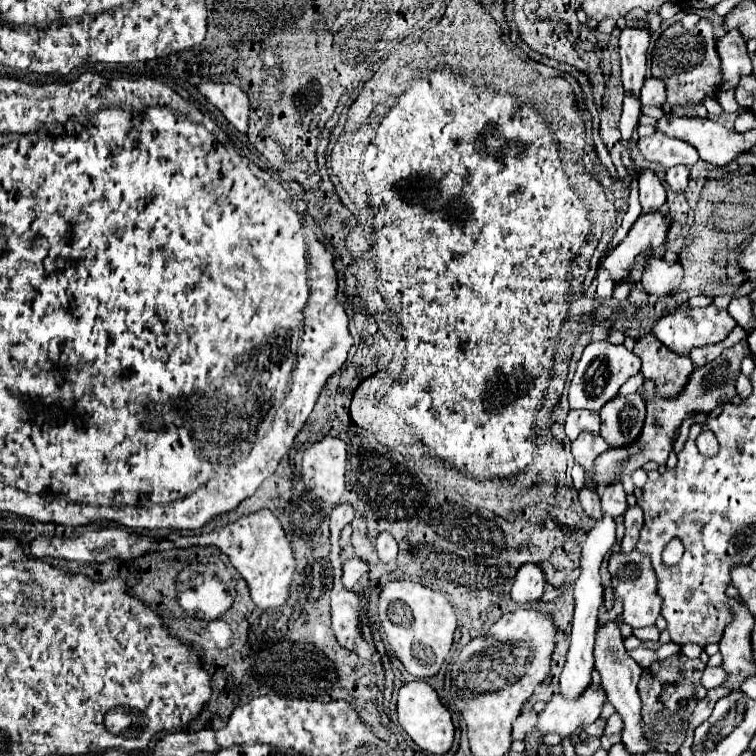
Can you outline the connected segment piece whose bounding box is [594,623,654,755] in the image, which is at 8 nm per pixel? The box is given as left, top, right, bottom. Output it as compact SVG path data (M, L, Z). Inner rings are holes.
M608 623L604 627L598 629L596 633L596 645L594 645L594 667L598 669L600 677L602 677L602 685L606 689L608 701L616 707L616 713L622 717L624 721L624 729L622 729L622 743L626 745L626 749L630 753L640 753L646 755L650 751L654 751L654 745L650 745L650 741L644 737L642 731L642 717L640 717L640 695L638 695L638 679L642 675L642 667L638 667L638 663L628 657L626 649L624 649L624 639L620 635L618 623Z

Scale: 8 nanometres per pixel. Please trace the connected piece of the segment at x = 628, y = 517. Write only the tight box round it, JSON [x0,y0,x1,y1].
[622,505,644,553]

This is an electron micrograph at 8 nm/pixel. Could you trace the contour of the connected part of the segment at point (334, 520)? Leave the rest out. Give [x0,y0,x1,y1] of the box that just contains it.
[330,503,354,547]

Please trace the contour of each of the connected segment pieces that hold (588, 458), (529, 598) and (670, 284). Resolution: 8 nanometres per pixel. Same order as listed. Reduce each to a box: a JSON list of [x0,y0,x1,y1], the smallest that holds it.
[[572,433,608,481],[510,563,546,603],[642,255,682,297]]

